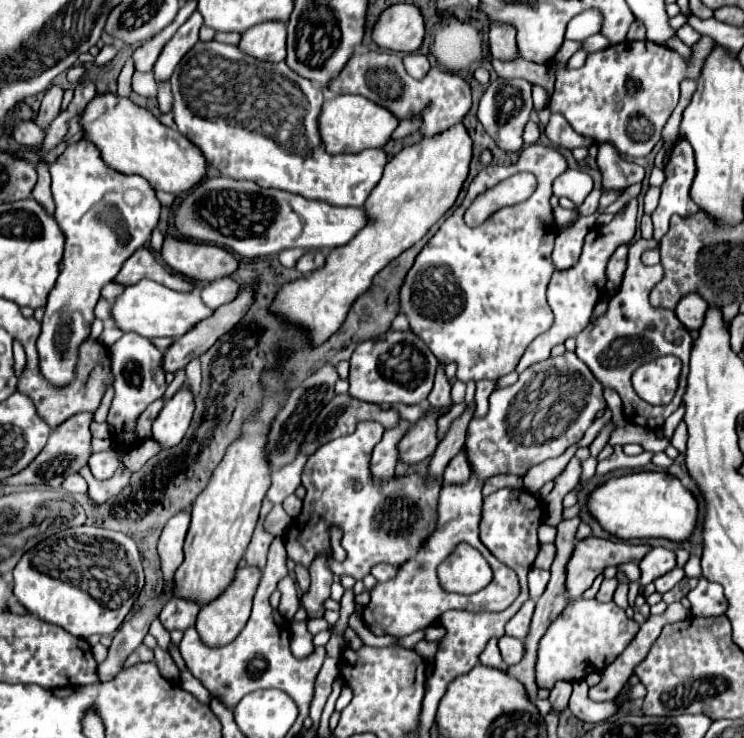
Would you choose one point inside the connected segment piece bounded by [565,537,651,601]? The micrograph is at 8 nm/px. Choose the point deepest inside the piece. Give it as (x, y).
(592, 555)

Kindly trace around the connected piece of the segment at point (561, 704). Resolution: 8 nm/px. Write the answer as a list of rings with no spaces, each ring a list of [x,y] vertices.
[[[559,681],[553,689],[551,689],[551,695],[549,695],[549,701],[551,701],[551,707],[557,711],[557,713],[563,713],[569,705],[569,695],[571,695],[571,683],[567,681]]]

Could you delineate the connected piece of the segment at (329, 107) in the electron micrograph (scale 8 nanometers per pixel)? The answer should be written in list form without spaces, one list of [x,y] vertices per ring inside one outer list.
[[[337,95],[327,99],[321,107],[321,119],[317,121],[327,153],[359,153],[369,147],[379,149],[389,141],[393,129],[399,125],[393,113],[361,95]]]

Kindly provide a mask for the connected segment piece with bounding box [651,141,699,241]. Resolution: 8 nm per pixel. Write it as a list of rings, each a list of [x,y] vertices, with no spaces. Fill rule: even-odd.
[[[677,141],[673,145],[671,157],[665,165],[665,181],[657,208],[653,211],[653,237],[660,241],[670,226],[671,215],[693,215],[699,211],[695,201],[689,197],[689,189],[695,177],[695,155],[687,141]]]

